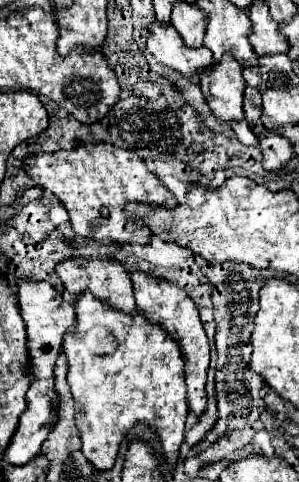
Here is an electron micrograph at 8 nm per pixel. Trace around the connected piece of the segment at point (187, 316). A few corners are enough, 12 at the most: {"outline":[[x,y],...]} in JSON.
{"outline":[[131,269],[137,311],[185,347],[187,403],[207,405],[209,341],[177,285]]}

